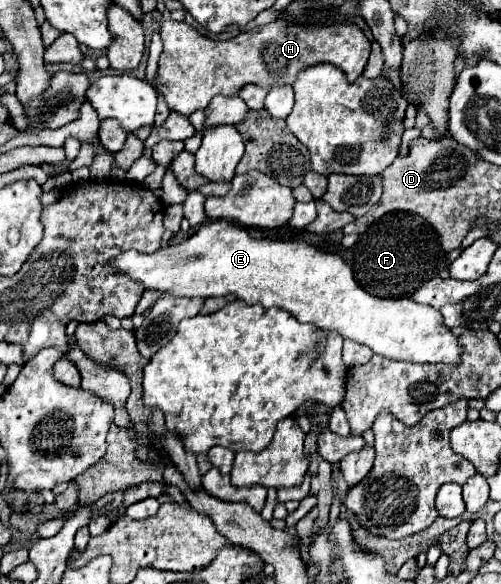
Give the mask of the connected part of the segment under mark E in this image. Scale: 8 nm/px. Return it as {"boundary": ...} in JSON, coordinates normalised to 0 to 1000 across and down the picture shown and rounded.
{"boundary":[[[409,378],[397,392],[369,409],[365,416],[321,423],[301,437],[285,437],[277,430],[250,430],[234,437],[218,454],[269,481],[277,481],[289,495],[317,498],[325,505],[353,509],[441,509],[465,502],[473,512],[493,522],[521,519],[529,529],[557,526],[593,543],[597,553],[625,553],[649,567],[673,567],[685,580],[705,580],[741,594],[752,608],[788,615],[788,618],[824,618],[824,622],[920,622],[918,608],[924,596],[914,589],[912,577],[888,563],[884,543],[876,533],[856,522],[828,519],[820,509],[796,512],[760,512],[737,505],[721,495],[709,478],[701,457],[673,437],[641,430],[609,413],[541,413],[541,409],[505,409],[489,389],[453,378]]]}

